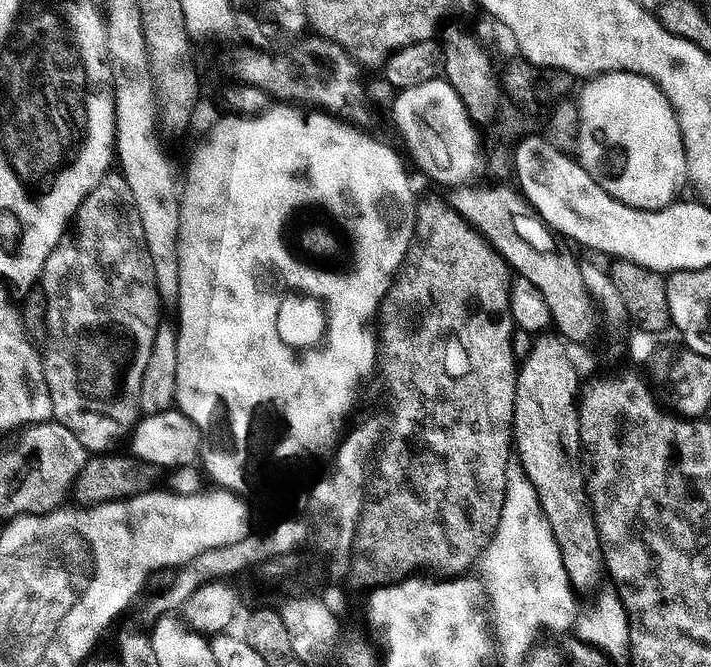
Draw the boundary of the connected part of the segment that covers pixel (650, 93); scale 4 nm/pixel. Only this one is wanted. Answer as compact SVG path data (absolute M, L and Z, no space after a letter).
M610 72L607 76L598 76L587 81L588 84L584 88L584 93L578 97L580 105L580 150L578 159L580 165L598 182L598 186L602 186L602 190L606 190L606 194L610 194L618 202L622 202L631 208L638 210L646 210L647 212L656 212L659 208L668 208L677 199L676 191L688 180L688 154L684 149L684 138L680 123L676 117L676 112L672 109L672 103L666 98L666 94L658 85L650 78L639 76L638 74L630 74L629 72Z

